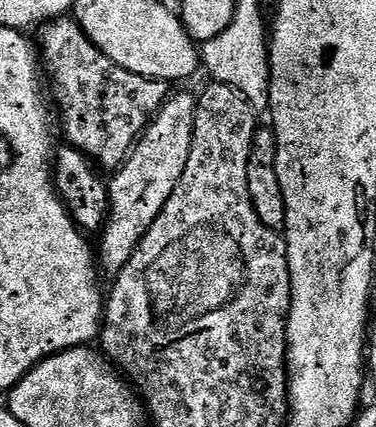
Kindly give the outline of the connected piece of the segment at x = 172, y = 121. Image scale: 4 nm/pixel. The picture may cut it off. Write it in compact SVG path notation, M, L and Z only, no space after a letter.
M174 94L167 97L161 110L142 131L130 157L113 171L108 182L108 217L101 231L102 243L96 246L96 261L103 271L116 276L130 263L148 228L160 216L184 176L194 139L195 95Z

